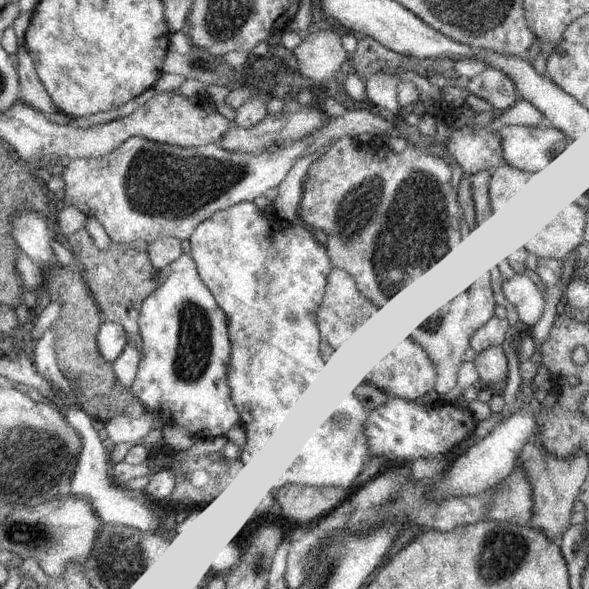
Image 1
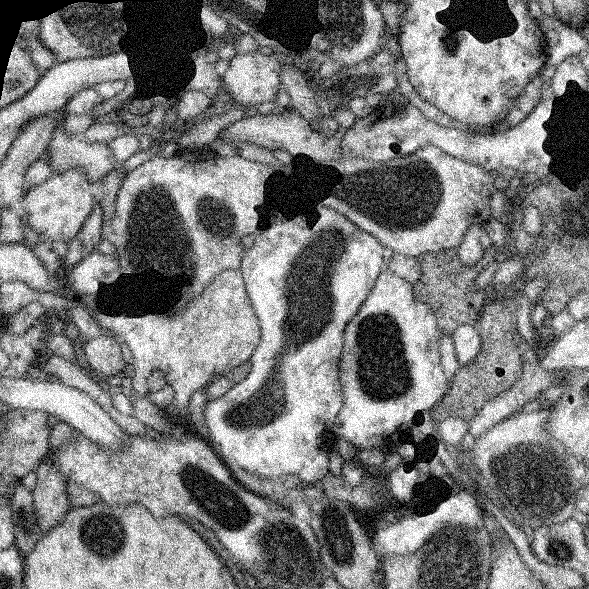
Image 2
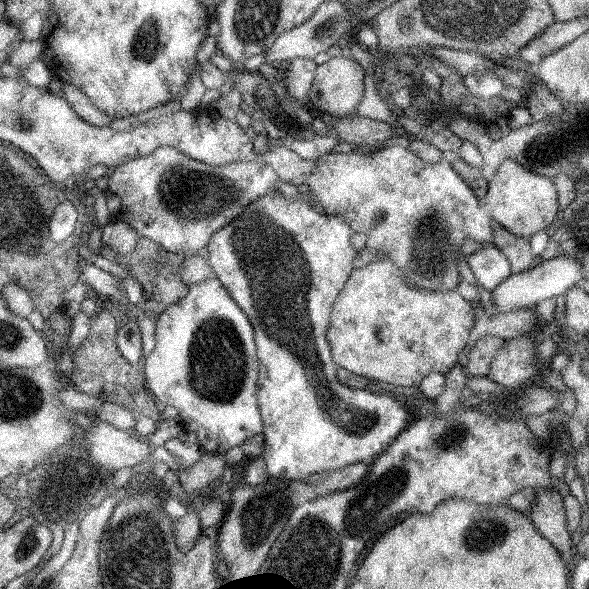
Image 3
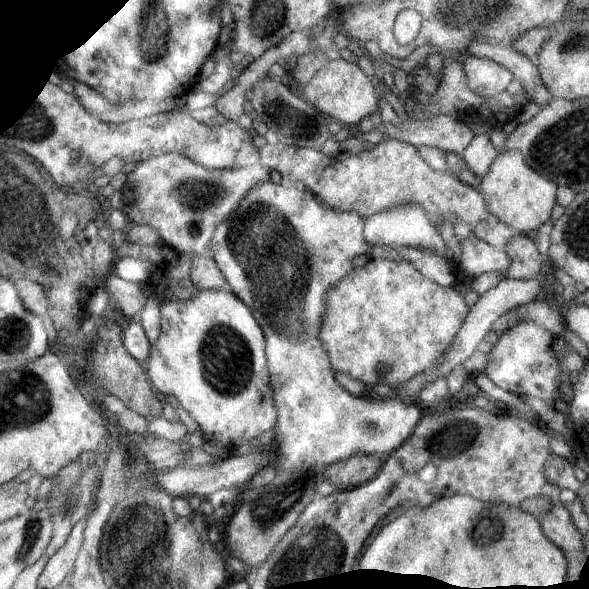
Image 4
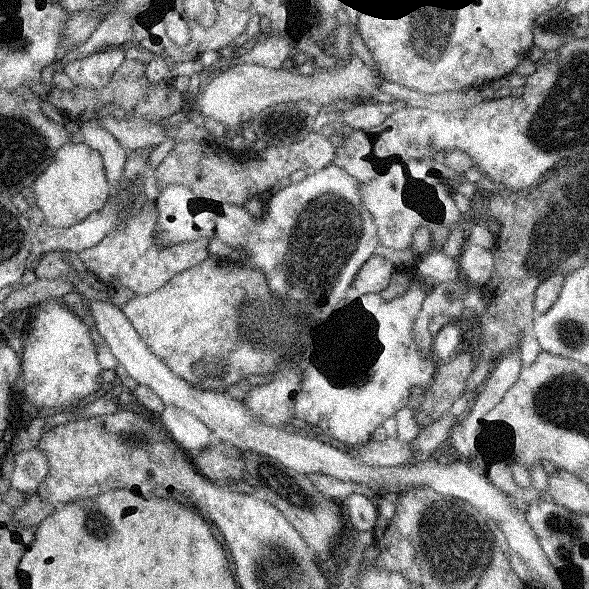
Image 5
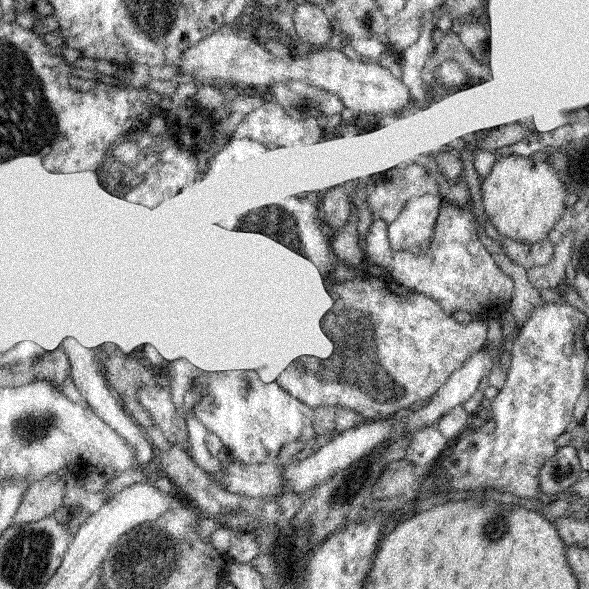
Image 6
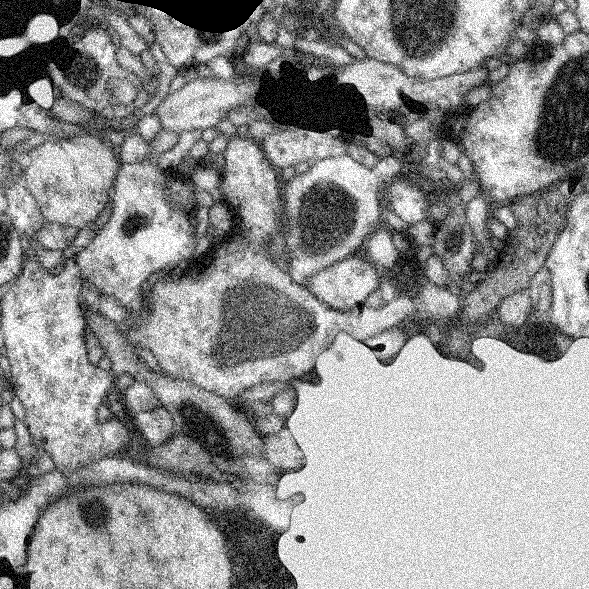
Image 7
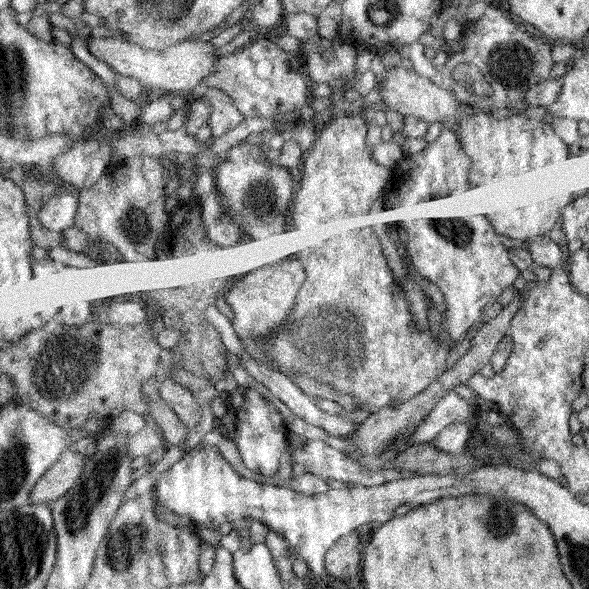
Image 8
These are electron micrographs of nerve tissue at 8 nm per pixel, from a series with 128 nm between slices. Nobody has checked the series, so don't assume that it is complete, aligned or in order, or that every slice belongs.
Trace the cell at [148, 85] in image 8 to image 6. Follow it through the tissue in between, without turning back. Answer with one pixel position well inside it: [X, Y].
[366, 88]

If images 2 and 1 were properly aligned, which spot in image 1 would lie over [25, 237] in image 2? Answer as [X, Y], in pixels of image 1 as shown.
[578, 251]

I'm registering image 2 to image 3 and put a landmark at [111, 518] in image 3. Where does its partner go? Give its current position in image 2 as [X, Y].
[477, 518]

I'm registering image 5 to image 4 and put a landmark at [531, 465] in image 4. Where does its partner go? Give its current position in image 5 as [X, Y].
[57, 465]

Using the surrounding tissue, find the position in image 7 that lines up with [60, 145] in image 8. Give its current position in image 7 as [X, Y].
[525, 163]

